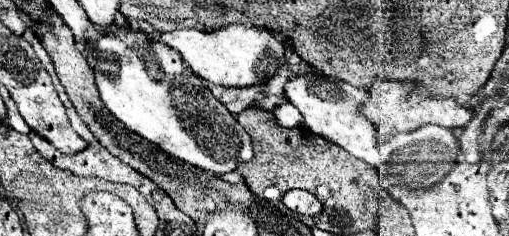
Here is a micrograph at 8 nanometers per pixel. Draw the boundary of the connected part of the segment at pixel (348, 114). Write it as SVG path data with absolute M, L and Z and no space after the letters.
M323 74L297 76L287 84L285 94L287 100L293 106L297 106L297 110L303 114L303 124L307 130L311 130L317 136L323 136L331 144L341 146L355 158L365 160L367 164L377 168L381 178L391 186L401 186L407 190L429 188L439 178L443 178L459 160L457 138L449 128L439 128L435 124L419 126L409 134L395 132L393 136L389 136L387 142L383 144L377 142L373 122L369 122L359 110L369 100L367 90L355 88L331 76Z

